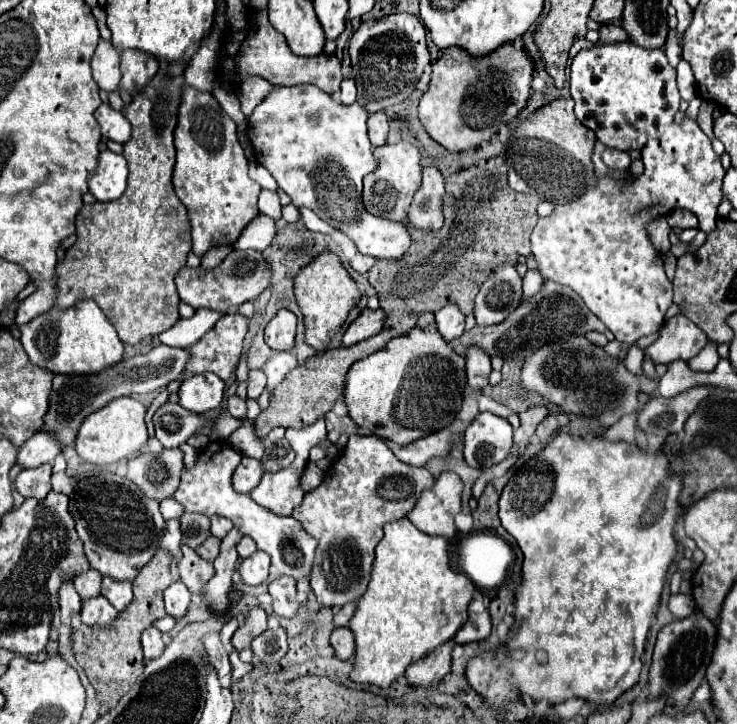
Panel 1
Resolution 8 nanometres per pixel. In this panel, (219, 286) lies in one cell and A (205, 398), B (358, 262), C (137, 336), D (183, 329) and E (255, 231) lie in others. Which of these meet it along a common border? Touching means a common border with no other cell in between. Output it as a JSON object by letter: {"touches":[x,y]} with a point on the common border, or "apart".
{"A":"apart","B":"apart","C":{"touches":[175,283]},"D":{"touches":[210,309]},"E":{"touches":[248,249]}}

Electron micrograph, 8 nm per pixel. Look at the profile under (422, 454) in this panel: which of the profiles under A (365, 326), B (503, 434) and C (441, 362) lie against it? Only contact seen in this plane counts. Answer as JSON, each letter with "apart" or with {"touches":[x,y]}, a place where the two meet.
{"A":"apart","B":{"touches":[463,433]},"C":{"touches":[419,437]}}

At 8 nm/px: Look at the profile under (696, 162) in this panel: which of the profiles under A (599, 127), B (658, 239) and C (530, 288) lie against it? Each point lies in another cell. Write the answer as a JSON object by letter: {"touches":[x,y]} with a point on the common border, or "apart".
{"A":{"touches":[656,137]},"B":{"touches":[650,238]},"C":{"touches":[540,274]}}

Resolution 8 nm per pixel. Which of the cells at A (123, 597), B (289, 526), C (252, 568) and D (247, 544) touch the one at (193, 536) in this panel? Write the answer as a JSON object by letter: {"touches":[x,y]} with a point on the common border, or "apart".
{"A":"apart","B":{"touches":[198,513]},"C":"apart","D":"apart"}

